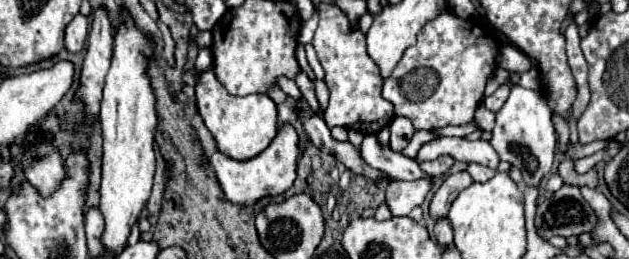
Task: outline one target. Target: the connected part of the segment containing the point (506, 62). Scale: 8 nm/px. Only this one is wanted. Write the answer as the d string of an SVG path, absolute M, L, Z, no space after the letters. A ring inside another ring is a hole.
M507 44L501 48L501 54L499 54L499 60L497 60L497 66L507 70L507 72L527 72L531 68L531 62L529 58L515 46Z

